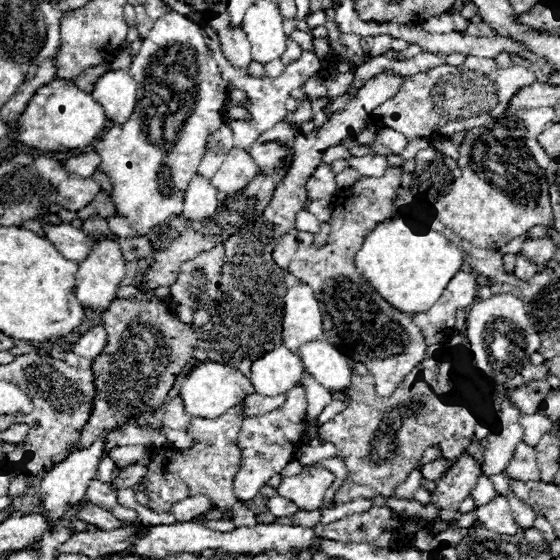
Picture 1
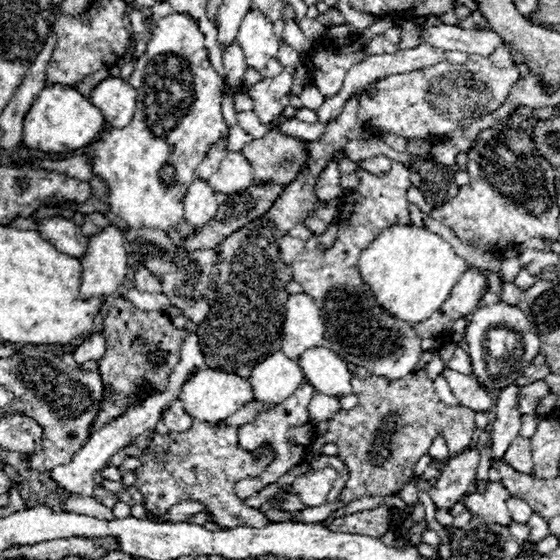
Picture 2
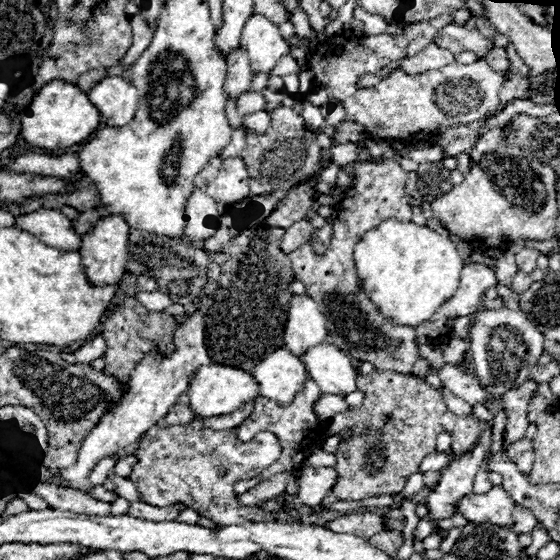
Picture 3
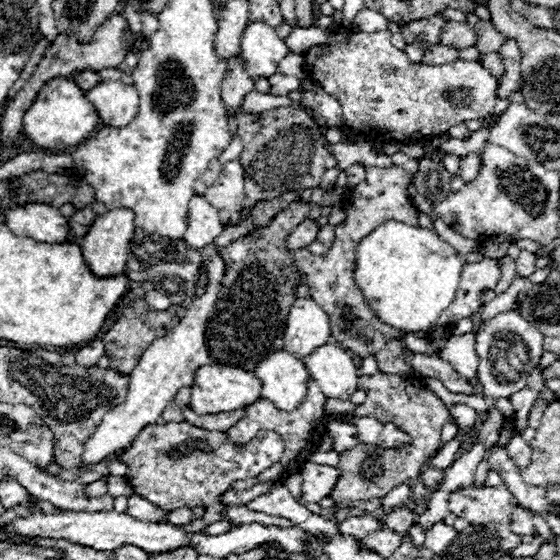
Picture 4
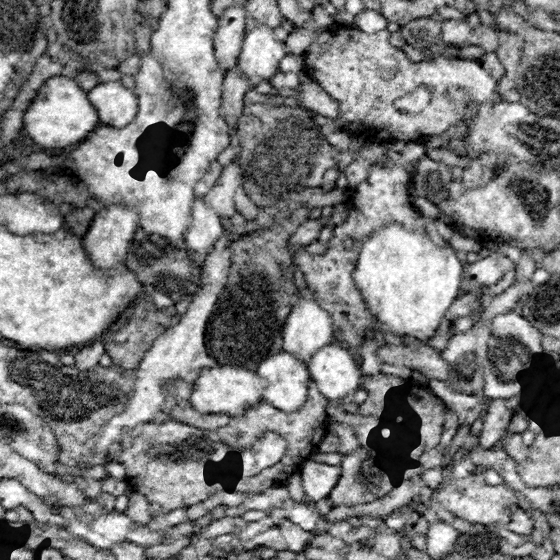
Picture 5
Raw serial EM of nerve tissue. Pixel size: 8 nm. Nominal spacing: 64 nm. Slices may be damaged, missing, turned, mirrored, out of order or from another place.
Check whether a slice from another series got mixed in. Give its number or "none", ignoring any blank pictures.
none

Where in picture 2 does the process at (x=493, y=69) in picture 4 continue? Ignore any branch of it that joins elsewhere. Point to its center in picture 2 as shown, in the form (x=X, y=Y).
(x=501, y=58)

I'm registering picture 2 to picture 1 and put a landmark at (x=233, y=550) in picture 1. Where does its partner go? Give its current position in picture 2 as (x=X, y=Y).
(x=234, y=552)

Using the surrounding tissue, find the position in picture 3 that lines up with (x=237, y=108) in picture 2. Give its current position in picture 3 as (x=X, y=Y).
(x=241, y=106)

